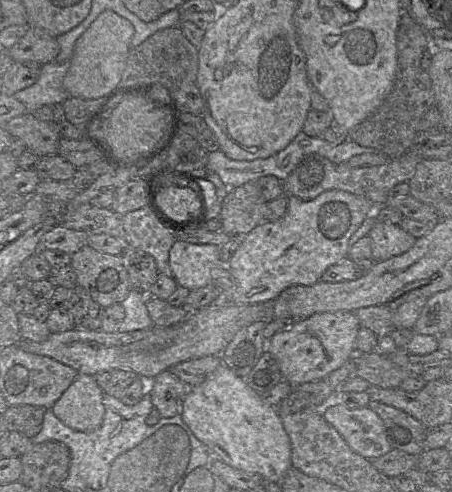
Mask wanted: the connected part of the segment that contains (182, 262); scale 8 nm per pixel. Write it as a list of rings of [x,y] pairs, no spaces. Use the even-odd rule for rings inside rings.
[[[176,240],[169,251],[169,265],[177,285],[192,291],[212,284],[211,272],[223,265],[220,247]]]

